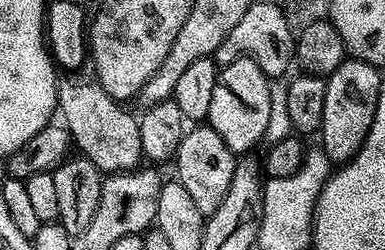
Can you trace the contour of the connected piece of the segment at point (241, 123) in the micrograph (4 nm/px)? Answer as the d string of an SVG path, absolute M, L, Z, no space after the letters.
M239 57L236 61L229 63L227 67L219 70L216 89L212 89L212 105L208 105L206 119L208 126L216 129L216 133L220 133L220 137L224 140L224 145L228 145L228 149L234 151L237 147L242 147L247 153L250 153L255 150L254 146L265 137L266 130L270 127L270 83L271 80L262 72L260 65L256 65L256 61L251 59Z

